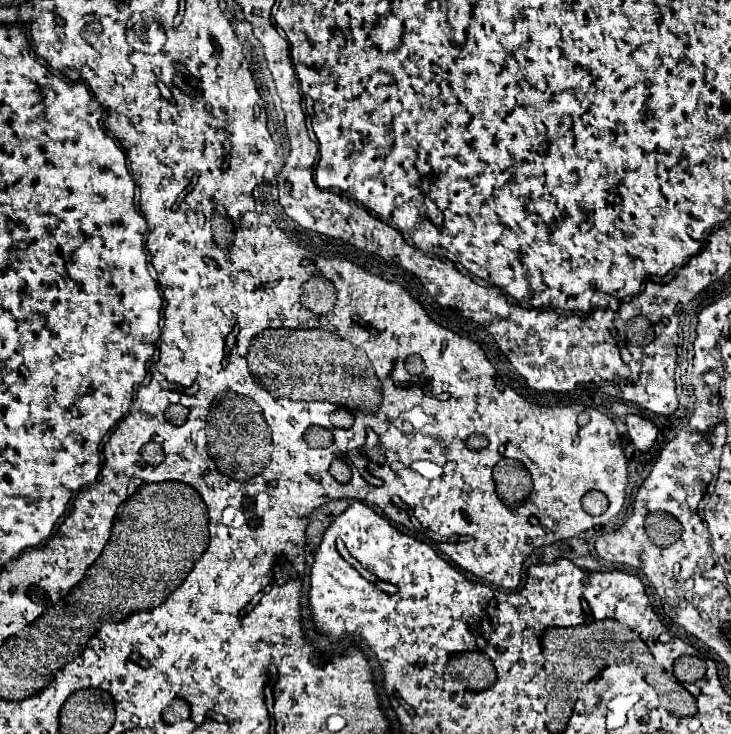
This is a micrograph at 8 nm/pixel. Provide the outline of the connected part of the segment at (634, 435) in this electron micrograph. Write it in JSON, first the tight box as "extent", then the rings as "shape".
{"extent":[625,415,659,453],"shape":[[[627,415],[625,425],[627,425],[627,433],[629,433],[633,445],[643,453],[649,451],[657,439],[657,433],[659,433],[657,427],[639,415]]]}

